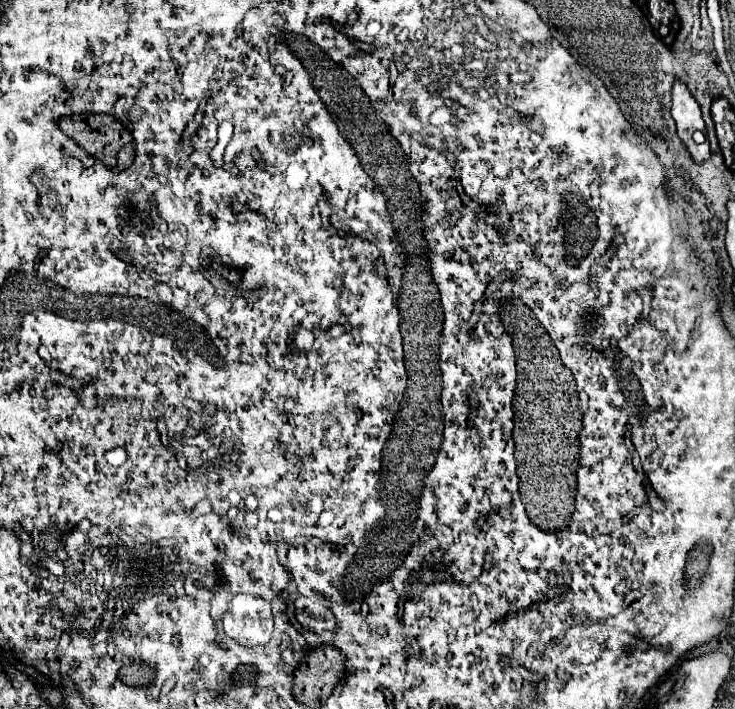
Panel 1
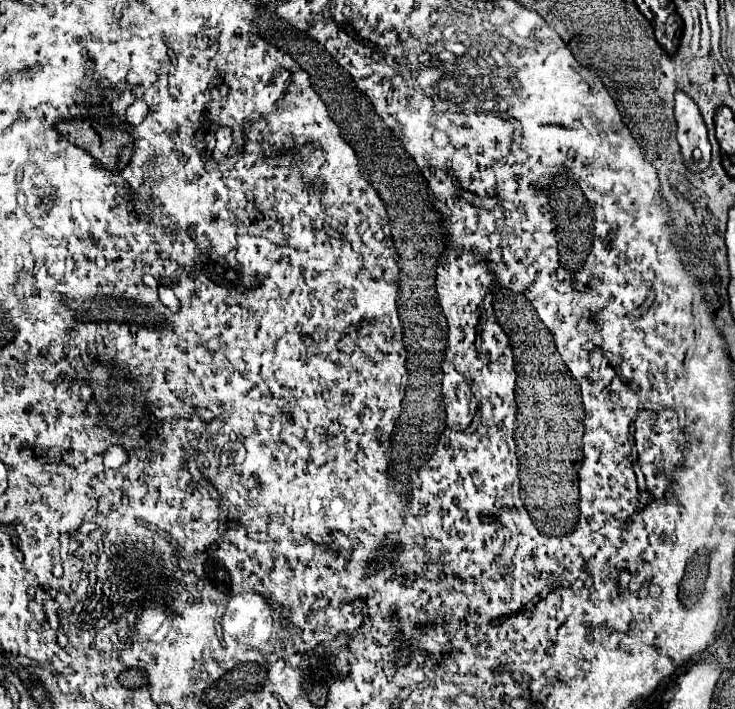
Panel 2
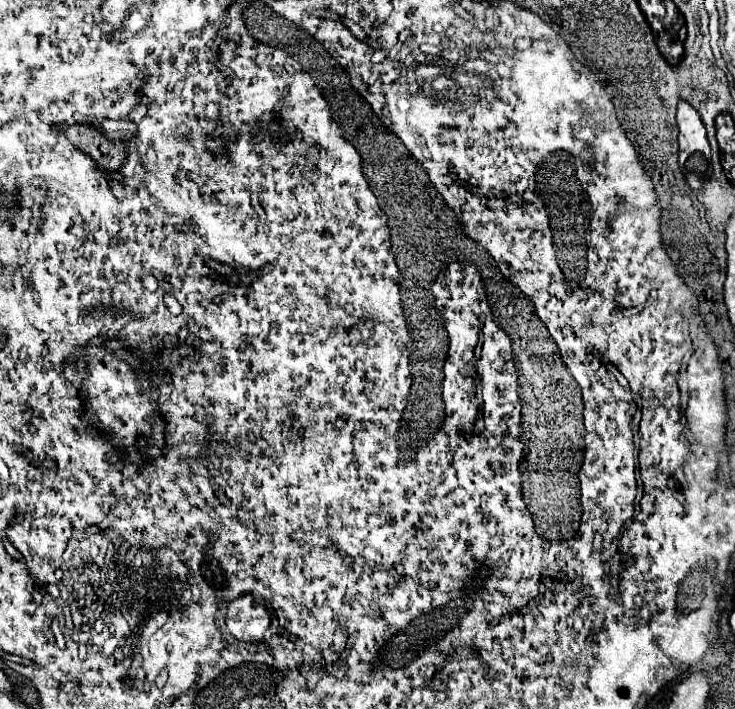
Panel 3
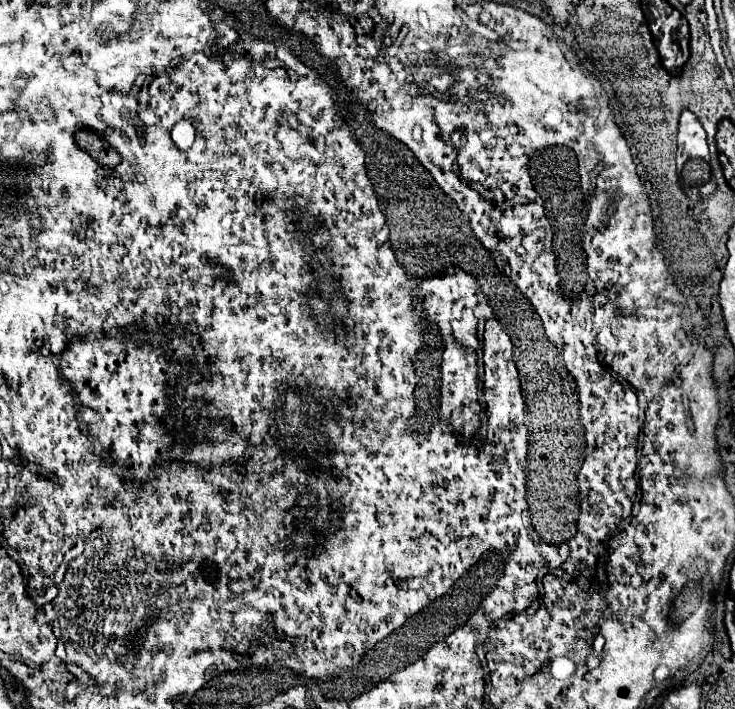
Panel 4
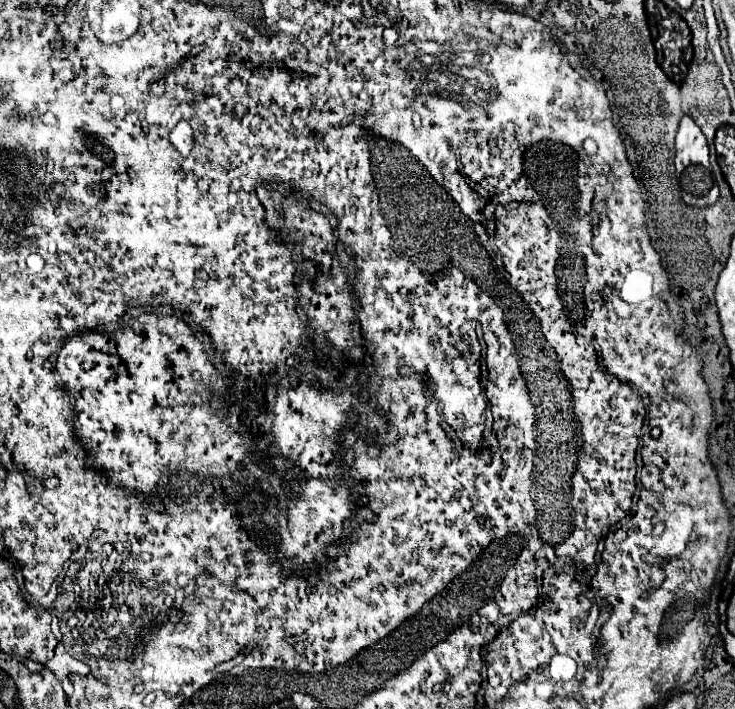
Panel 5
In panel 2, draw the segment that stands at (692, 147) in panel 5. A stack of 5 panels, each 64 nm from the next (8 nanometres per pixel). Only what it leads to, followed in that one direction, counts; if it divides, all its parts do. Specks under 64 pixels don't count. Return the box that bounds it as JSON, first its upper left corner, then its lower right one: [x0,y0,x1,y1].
[674,90,710,166]

